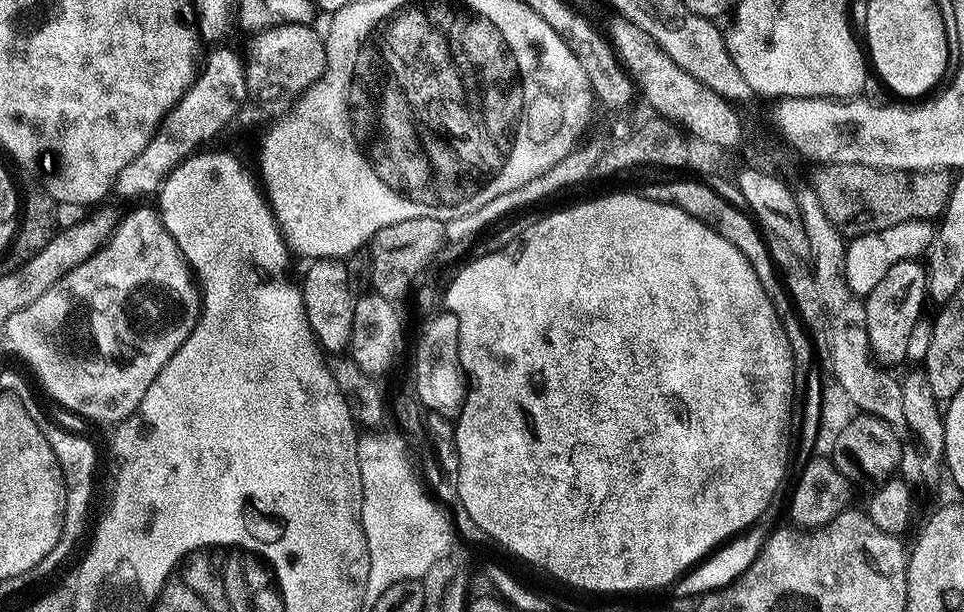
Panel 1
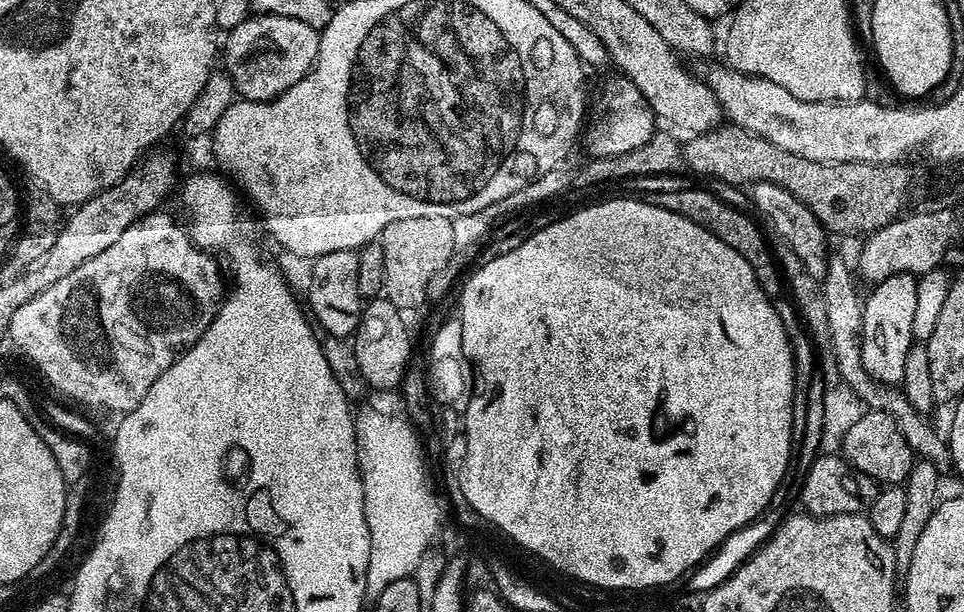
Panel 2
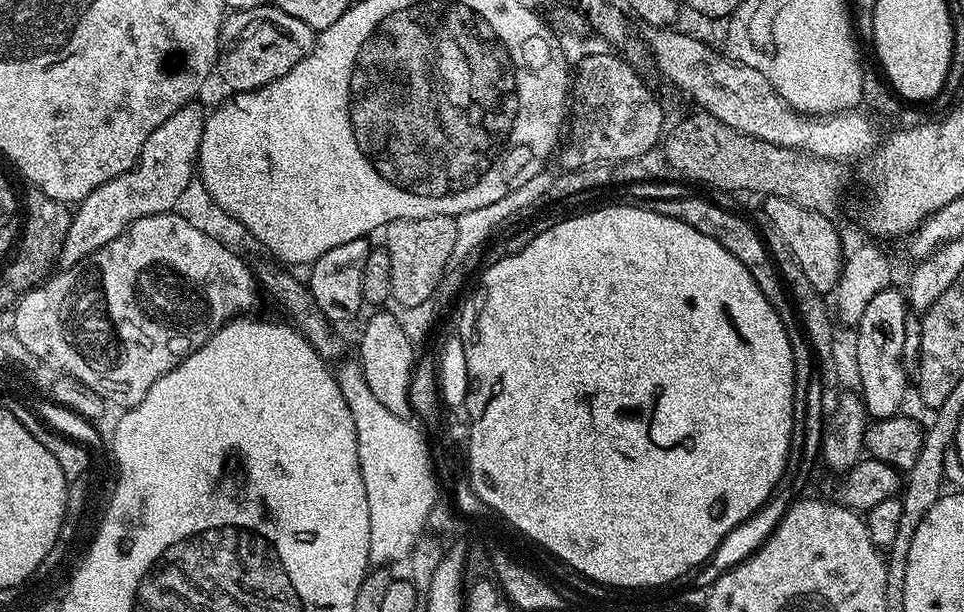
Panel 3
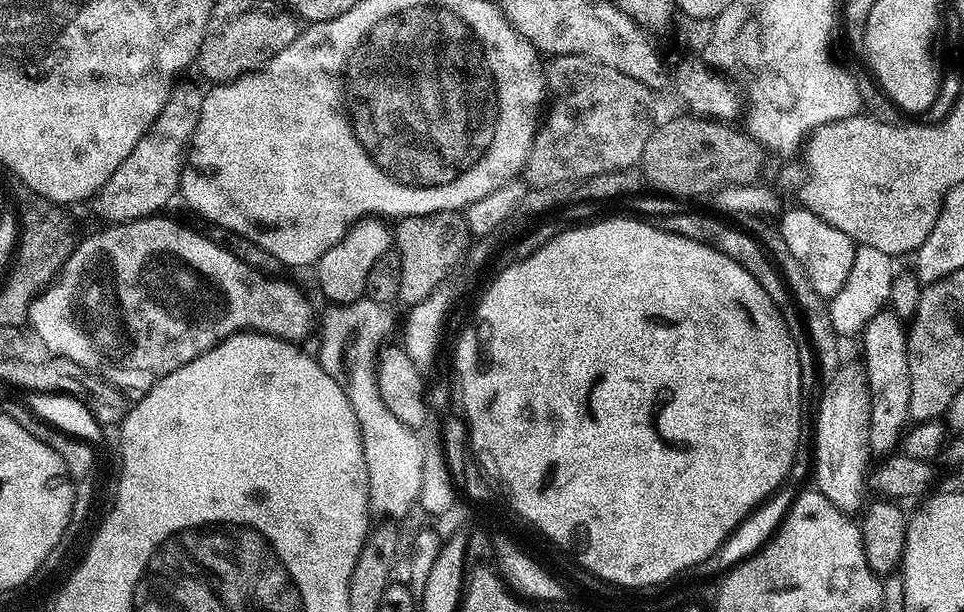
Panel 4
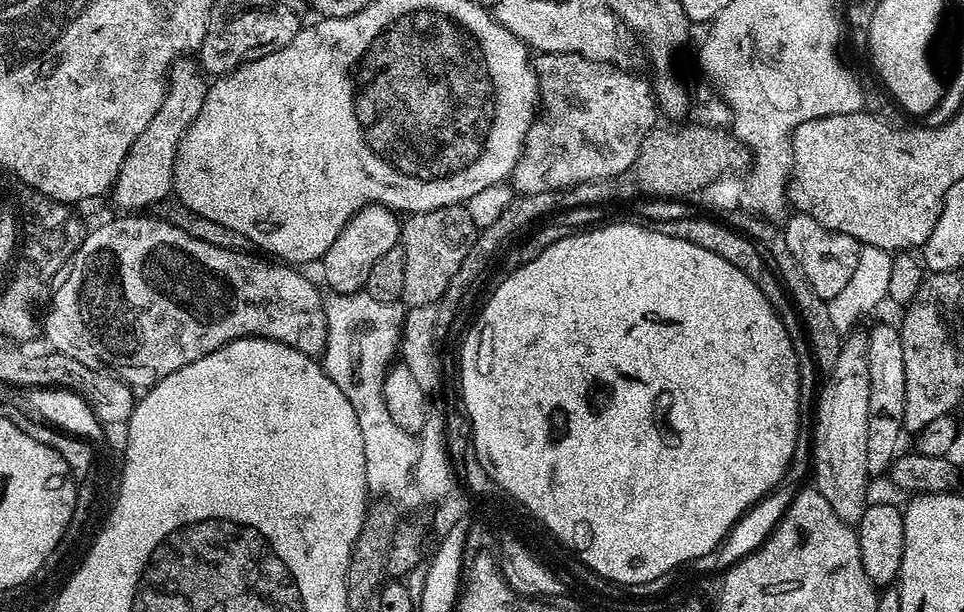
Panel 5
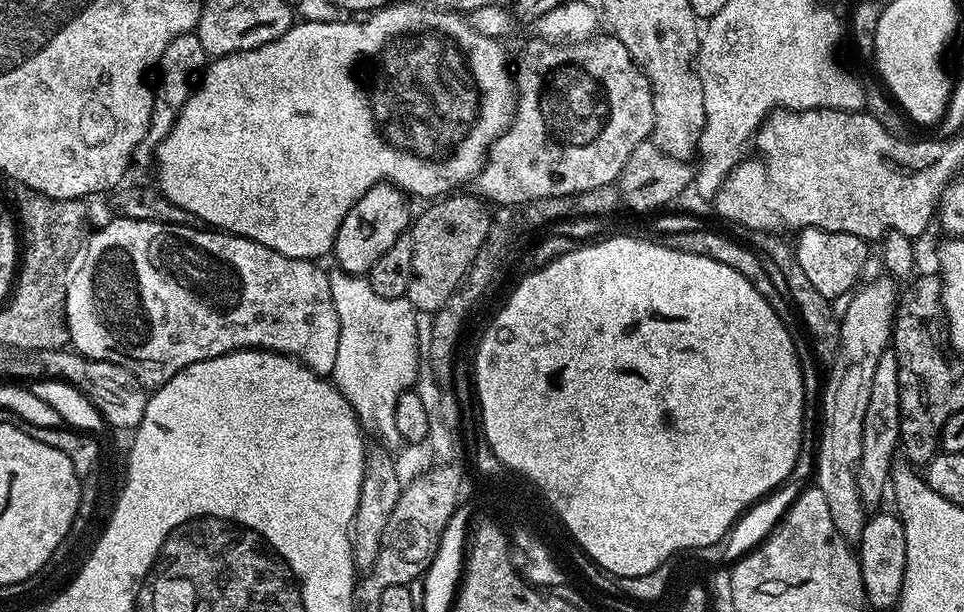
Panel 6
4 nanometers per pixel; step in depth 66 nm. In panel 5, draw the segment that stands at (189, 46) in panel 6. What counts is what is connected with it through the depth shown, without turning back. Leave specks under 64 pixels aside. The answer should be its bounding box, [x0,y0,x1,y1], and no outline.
[110,55,208,214]

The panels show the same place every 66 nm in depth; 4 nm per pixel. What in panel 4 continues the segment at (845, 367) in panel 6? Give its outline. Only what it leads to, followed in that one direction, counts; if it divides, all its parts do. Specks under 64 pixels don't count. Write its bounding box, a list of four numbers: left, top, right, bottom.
[814,370,874,513]

